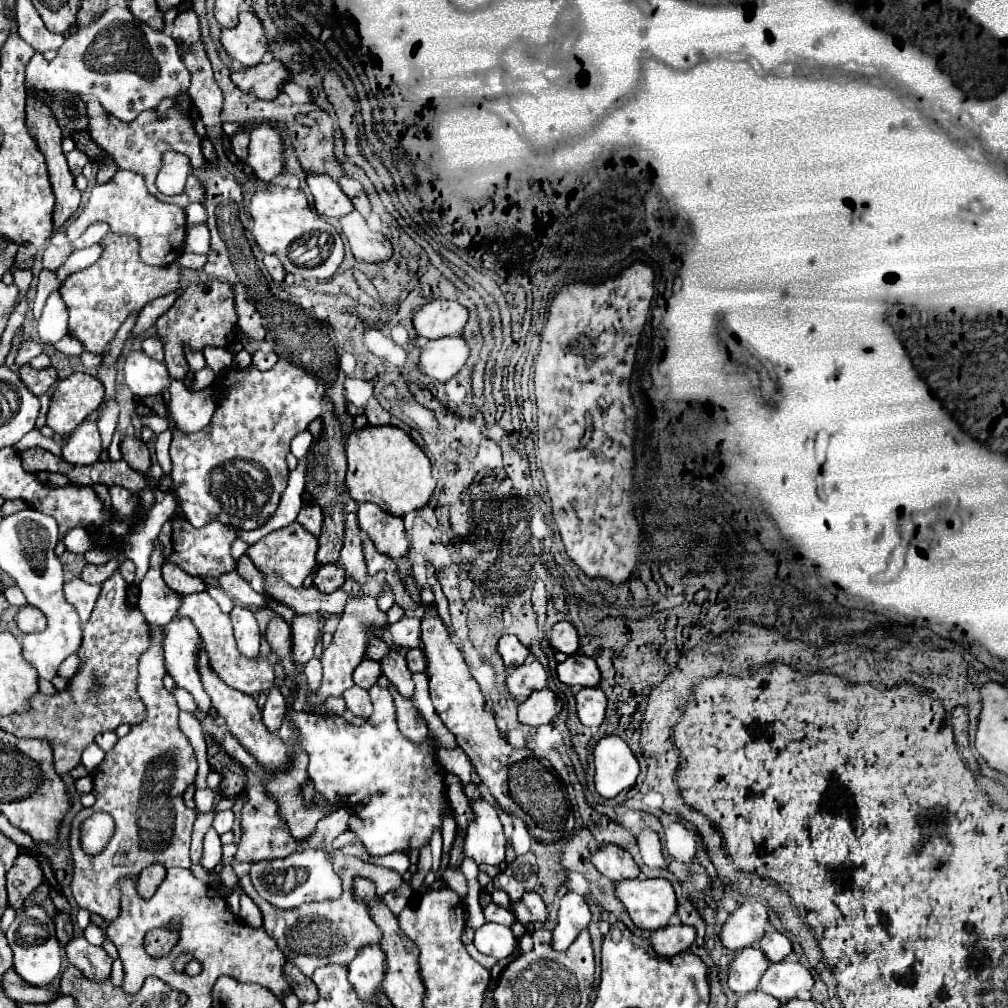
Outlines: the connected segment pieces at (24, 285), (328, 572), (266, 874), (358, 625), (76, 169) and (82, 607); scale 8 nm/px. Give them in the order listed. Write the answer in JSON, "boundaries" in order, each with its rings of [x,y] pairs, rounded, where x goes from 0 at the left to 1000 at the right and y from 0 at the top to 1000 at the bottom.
{"boundaries":[[[[17,267],[12,271],[12,273],[14,281],[19,286],[19,293],[17,295],[15,302],[9,308],[9,313],[13,311],[20,298],[26,293],[33,276],[31,268]]],[[[325,560],[325,562],[319,562],[315,565],[315,569],[312,571],[312,581],[317,583],[319,587],[331,587],[335,585],[343,575],[343,569],[341,569],[341,563],[337,560]]],[[[319,839],[315,841],[302,841],[286,847],[278,853],[258,853],[250,857],[248,871],[256,887],[266,893],[272,899],[278,901],[292,901],[300,895],[312,895],[312,893],[325,893],[335,891],[339,883],[337,869],[329,861],[327,845]]],[[[358,592],[357,594],[346,595],[341,607],[337,613],[337,619],[331,627],[329,639],[321,645],[319,649],[319,665],[321,665],[321,673],[315,681],[315,685],[306,687],[304,688],[304,700],[302,706],[312,706],[315,700],[319,700],[325,692],[335,692],[339,690],[341,685],[349,683],[349,667],[351,661],[355,661],[359,657],[359,653],[363,651],[363,643],[365,643],[365,635],[369,631],[373,631],[373,625],[385,625],[385,613],[383,608],[377,606],[374,602],[373,594],[368,592]]],[[[65,154],[65,157],[67,157],[67,165],[73,175],[77,175],[81,171],[81,165],[87,161],[86,154]]],[[[73,573],[63,579],[63,591],[65,591],[65,597],[75,603],[79,617],[83,619],[83,617],[87,617],[89,607],[95,599],[95,593],[99,591],[99,579],[91,581],[79,573]]]]}

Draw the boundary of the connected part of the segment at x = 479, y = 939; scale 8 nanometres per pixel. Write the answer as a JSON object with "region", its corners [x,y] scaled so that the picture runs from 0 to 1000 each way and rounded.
{"region":[[[480,917],[472,923],[470,929],[470,938],[478,944],[478,946],[486,946],[492,948],[494,952],[504,950],[510,942],[512,931],[508,927],[508,923],[504,919],[496,919],[496,917]]]}

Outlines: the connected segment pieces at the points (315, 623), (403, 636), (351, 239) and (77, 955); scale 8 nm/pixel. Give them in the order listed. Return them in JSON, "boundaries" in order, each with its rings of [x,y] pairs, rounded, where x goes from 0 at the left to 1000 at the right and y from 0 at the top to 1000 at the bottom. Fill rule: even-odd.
{"boundaries":[[[[296,609],[290,617],[290,639],[292,639],[292,653],[294,659],[300,663],[310,651],[315,637],[317,627],[321,625],[321,611],[319,609]]],[[[401,611],[397,617],[387,621],[387,633],[393,641],[403,645],[417,641],[417,613]]],[[[351,208],[349,212],[341,214],[337,218],[337,224],[345,236],[345,242],[353,258],[377,262],[377,260],[383,260],[391,252],[387,238],[375,230],[369,230],[357,210]]],[[[73,931],[65,938],[65,948],[69,956],[81,962],[81,966],[89,972],[99,974],[109,968],[111,950],[99,938],[91,938],[85,931]]]]}

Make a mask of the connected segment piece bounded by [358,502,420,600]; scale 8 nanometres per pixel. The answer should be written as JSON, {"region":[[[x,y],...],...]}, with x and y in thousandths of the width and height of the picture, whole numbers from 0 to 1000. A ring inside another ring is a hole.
{"region":[[[359,498],[355,504],[355,520],[357,526],[361,526],[373,540],[375,548],[385,550],[395,556],[395,567],[399,575],[403,577],[403,583],[409,587],[411,595],[417,595],[417,589],[413,585],[413,579],[409,575],[407,560],[399,558],[399,554],[405,550],[405,534],[401,530],[401,520],[393,512],[377,506],[377,502],[369,498]]]}

